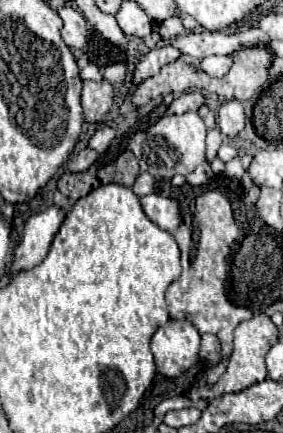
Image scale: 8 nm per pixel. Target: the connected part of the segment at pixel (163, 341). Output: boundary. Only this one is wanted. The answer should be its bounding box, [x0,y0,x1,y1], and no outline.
[151,319,201,377]

